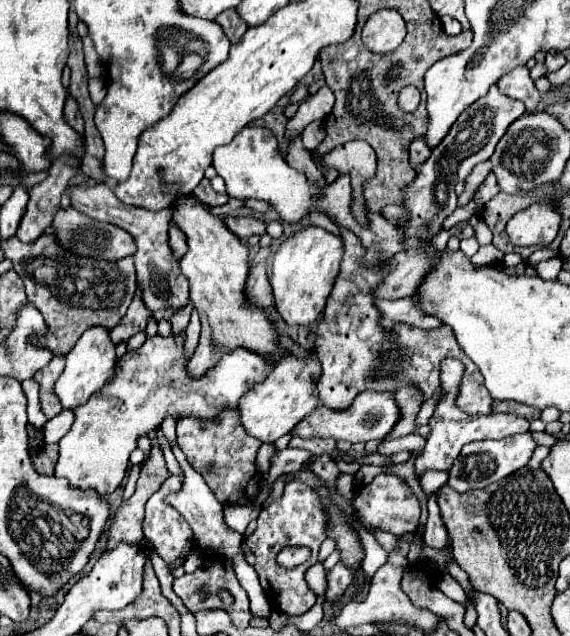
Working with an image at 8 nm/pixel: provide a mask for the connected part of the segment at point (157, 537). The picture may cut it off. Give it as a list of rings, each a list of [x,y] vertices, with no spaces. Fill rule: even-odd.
[[[170,475],[162,487],[148,499],[146,503],[146,517],[144,517],[144,539],[152,543],[152,547],[156,547],[156,553],[164,559],[167,564],[176,559],[176,557],[182,557],[182,561],[185,562],[188,556],[190,547],[194,545],[192,543],[192,529],[190,525],[184,521],[182,513],[178,513],[172,505],[168,505],[164,499],[170,495],[170,493],[178,493],[182,489],[182,479],[176,477],[176,475]],[[172,537],[172,539],[168,539]]]

